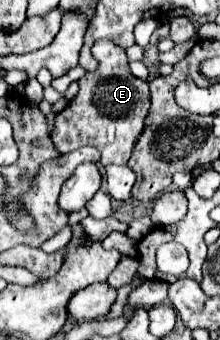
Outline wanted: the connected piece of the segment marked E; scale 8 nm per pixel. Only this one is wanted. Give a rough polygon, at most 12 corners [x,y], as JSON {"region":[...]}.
{"region":[[97,41],[99,67],[55,115],[61,153],[91,145],[125,165],[151,107],[125,51]]}

